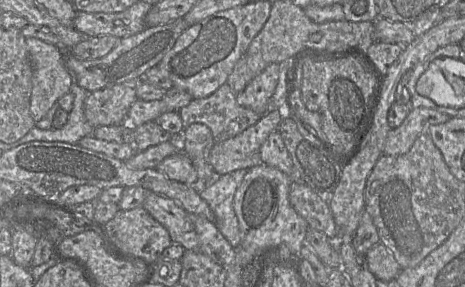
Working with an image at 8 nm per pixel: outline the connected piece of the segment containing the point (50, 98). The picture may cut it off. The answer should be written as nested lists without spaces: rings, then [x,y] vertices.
[[[33,37],[25,42],[33,69],[30,113],[38,122],[55,102],[70,92],[72,75],[65,66],[61,47]]]

